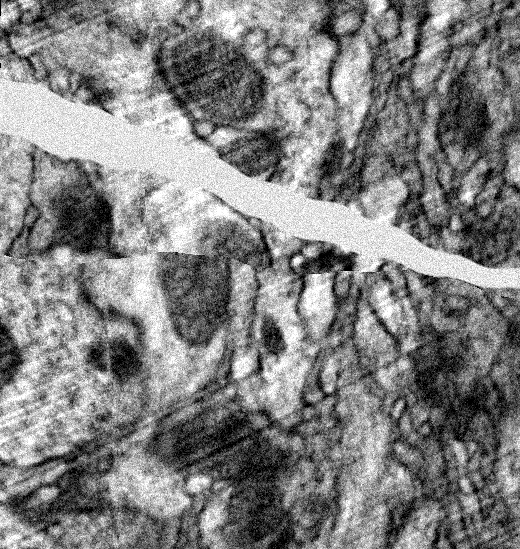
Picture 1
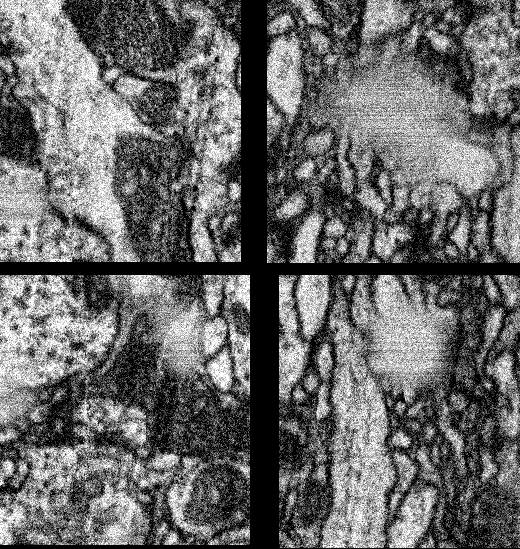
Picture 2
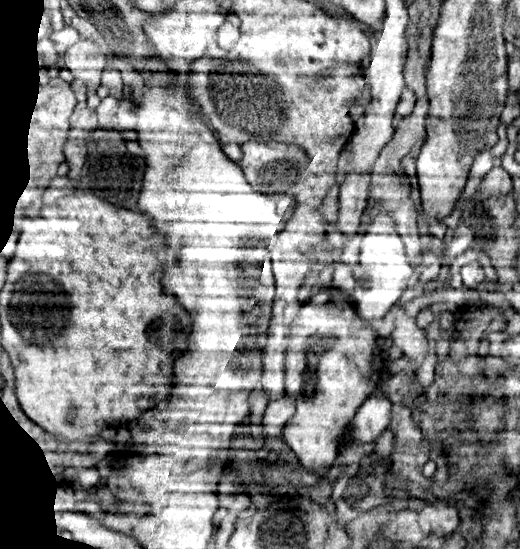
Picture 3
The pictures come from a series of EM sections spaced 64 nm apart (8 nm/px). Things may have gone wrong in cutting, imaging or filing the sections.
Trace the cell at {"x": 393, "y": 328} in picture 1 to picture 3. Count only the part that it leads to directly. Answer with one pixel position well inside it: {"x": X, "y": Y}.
{"x": 409, "y": 339}

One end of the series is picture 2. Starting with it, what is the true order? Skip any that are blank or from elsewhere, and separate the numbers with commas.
2, 1, 3

